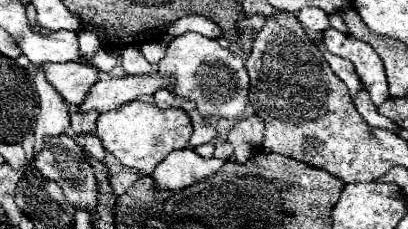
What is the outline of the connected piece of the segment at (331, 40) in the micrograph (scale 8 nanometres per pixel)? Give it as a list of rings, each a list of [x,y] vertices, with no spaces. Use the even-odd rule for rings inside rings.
[[[326,29],[322,33],[322,43],[326,45],[326,49],[338,57],[346,57],[348,61],[354,63],[354,69],[364,85],[364,89],[368,91],[370,99],[374,105],[382,105],[390,93],[388,93],[388,87],[386,85],[386,79],[384,79],[384,67],[382,67],[382,61],[380,57],[376,55],[376,51],[356,39],[356,37],[350,37],[350,35],[344,35],[336,29]]]

